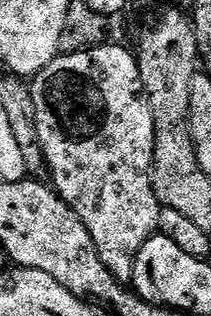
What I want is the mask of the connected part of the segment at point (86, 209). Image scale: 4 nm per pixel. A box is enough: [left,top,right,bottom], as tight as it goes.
[30,41,161,285]

